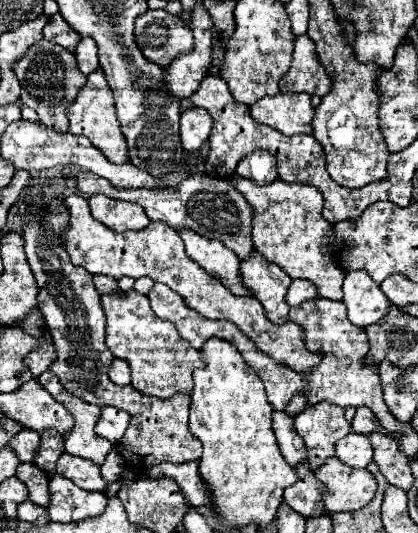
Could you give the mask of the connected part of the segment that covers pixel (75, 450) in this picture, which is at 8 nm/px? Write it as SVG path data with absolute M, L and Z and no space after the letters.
M46 370L38 382L60 402L68 408L68 412L74 416L74 428L66 432L64 440L66 440L66 452L72 456L80 456L80 458L88 458L94 464L102 464L104 458L108 456L108 452L112 450L112 444L100 436L96 436L94 426L100 418L100 408L96 408L94 404L88 404L76 396L72 396L70 392L66 392L60 384L60 380L56 380L56 376L52 376L50 370Z

